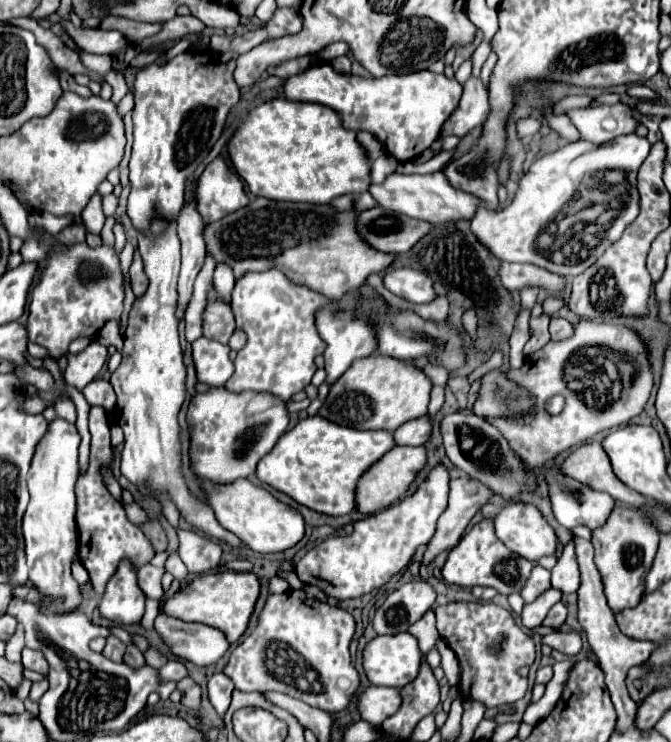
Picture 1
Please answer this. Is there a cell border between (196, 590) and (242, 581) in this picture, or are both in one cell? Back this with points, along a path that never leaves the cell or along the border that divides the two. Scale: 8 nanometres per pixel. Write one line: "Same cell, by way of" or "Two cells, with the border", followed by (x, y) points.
Same cell, by way of (222, 591)

